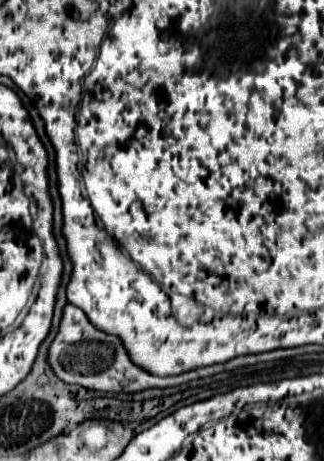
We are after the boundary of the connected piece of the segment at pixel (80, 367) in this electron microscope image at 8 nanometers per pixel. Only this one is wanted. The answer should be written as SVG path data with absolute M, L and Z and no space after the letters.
M73 305L63 307L59 331L47 351L47 363L63 383L79 385L89 391L109 391L109 393L137 393L151 387L175 387L205 377L205 369L193 369L175 377L147 375L127 359L123 343L115 335L103 335L103 331L97 331L89 323L85 313Z

